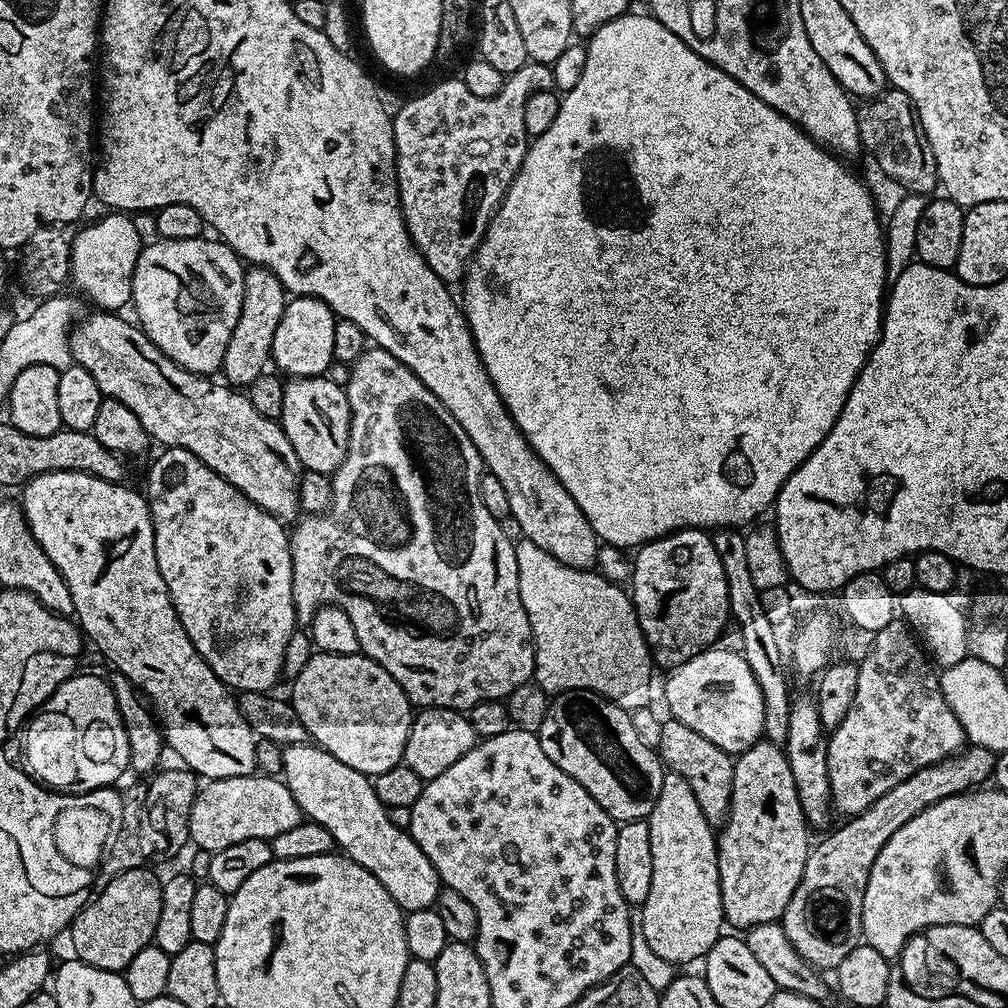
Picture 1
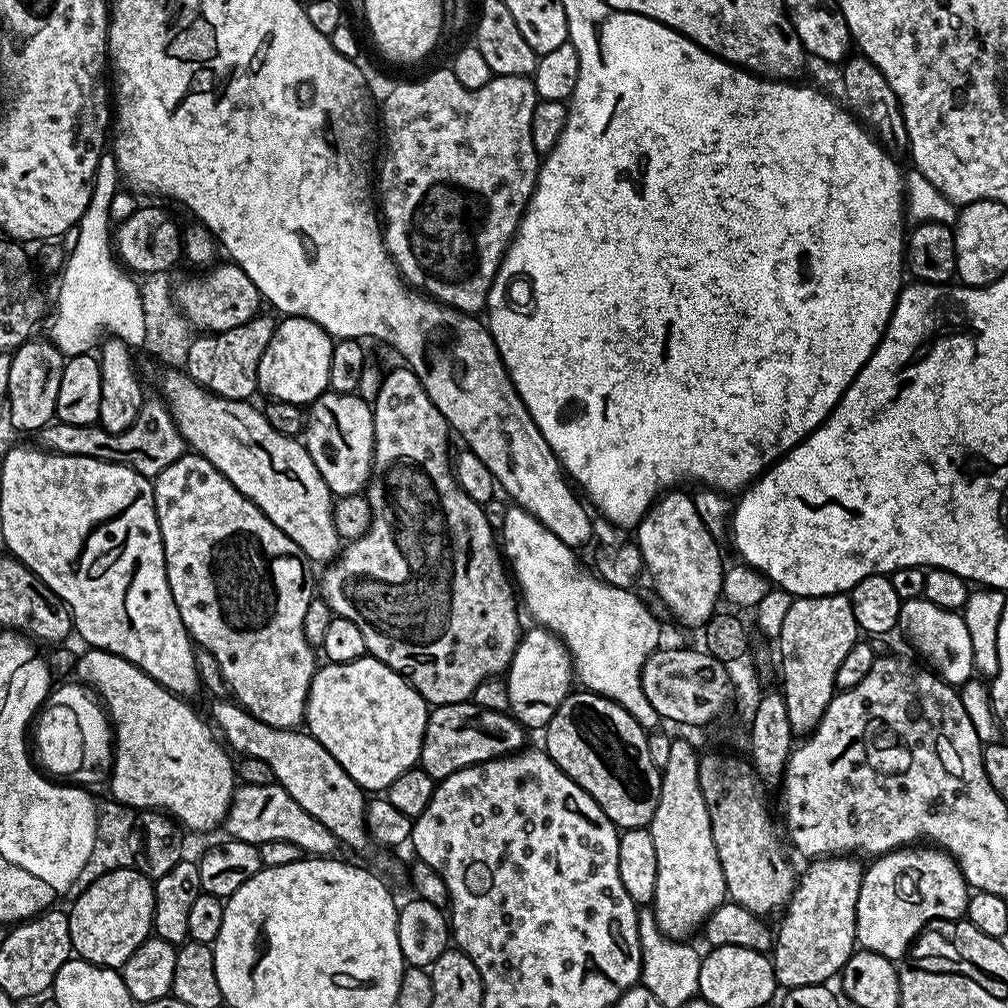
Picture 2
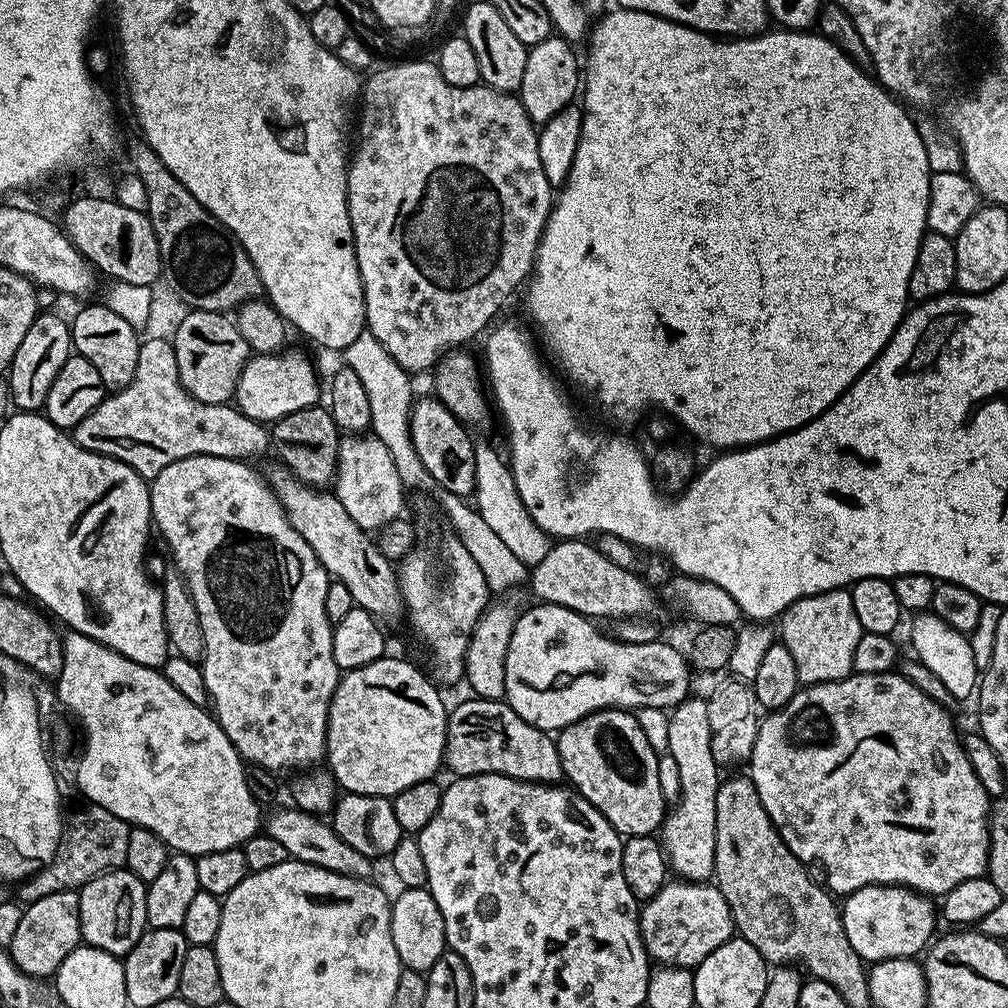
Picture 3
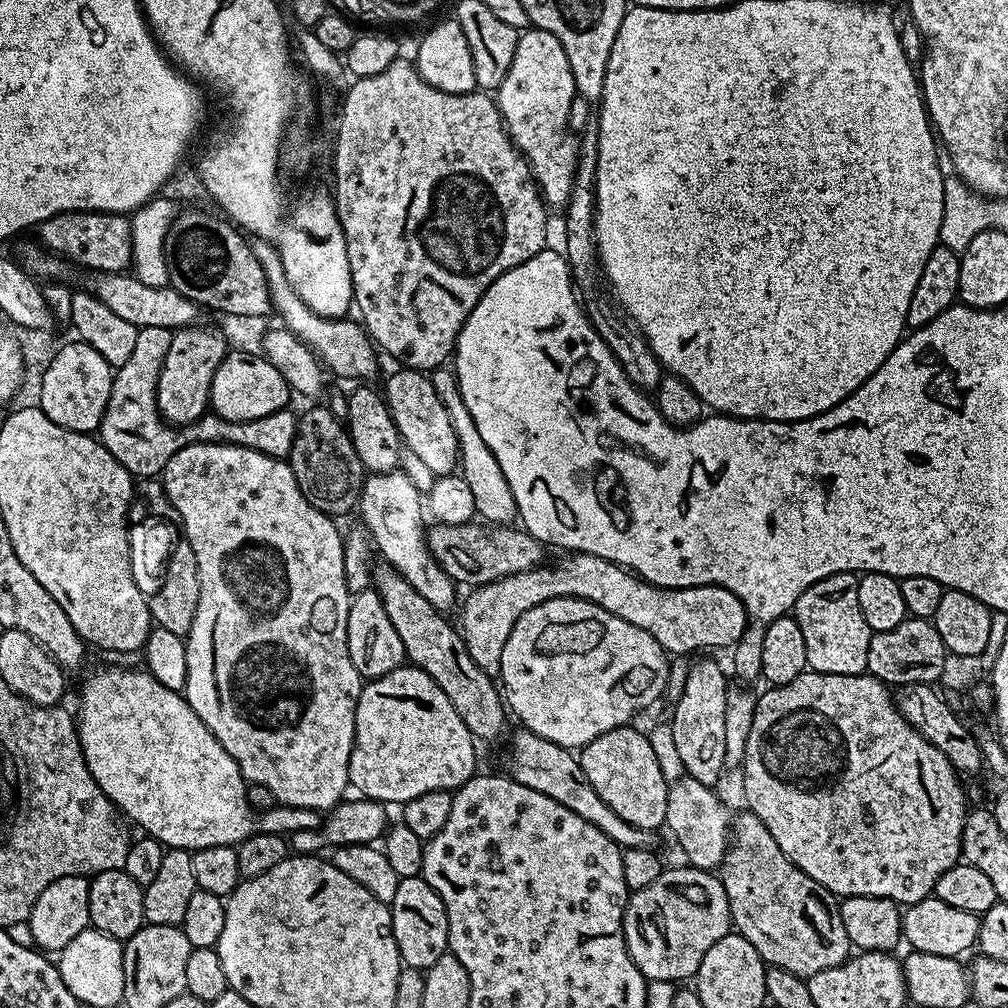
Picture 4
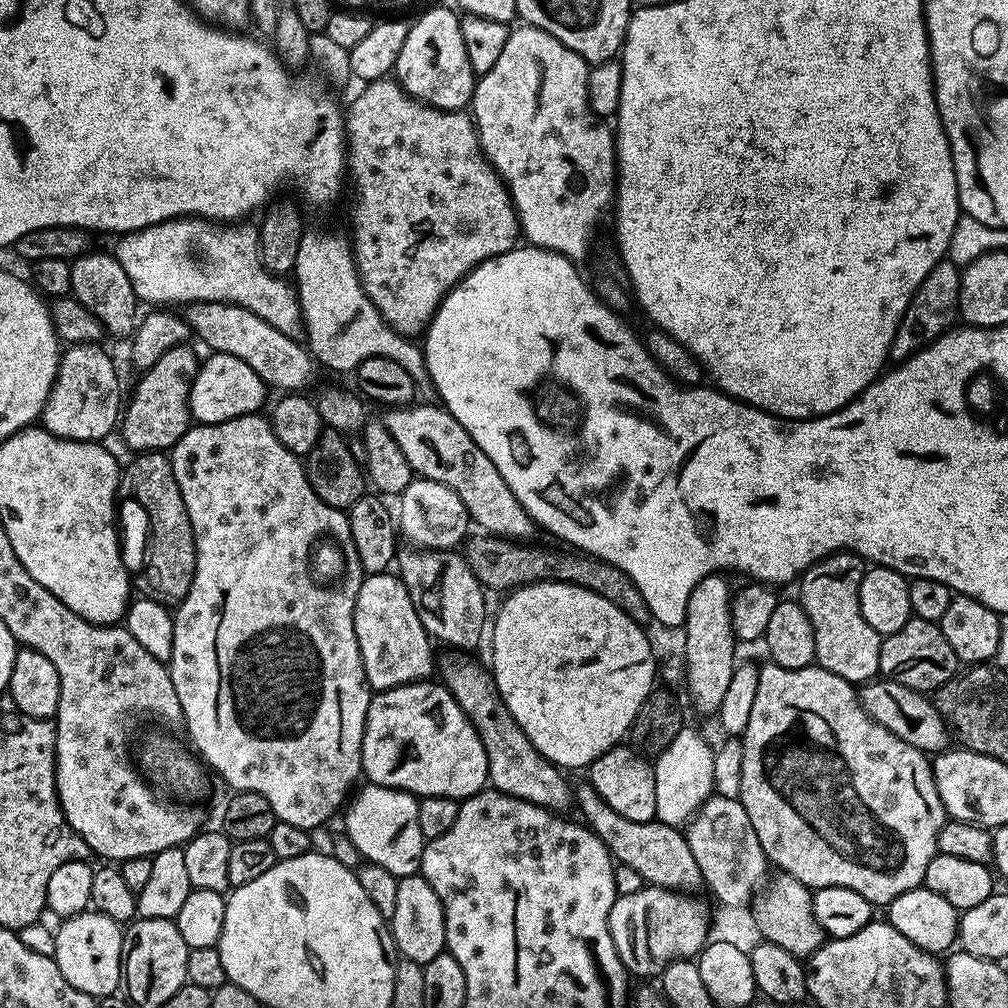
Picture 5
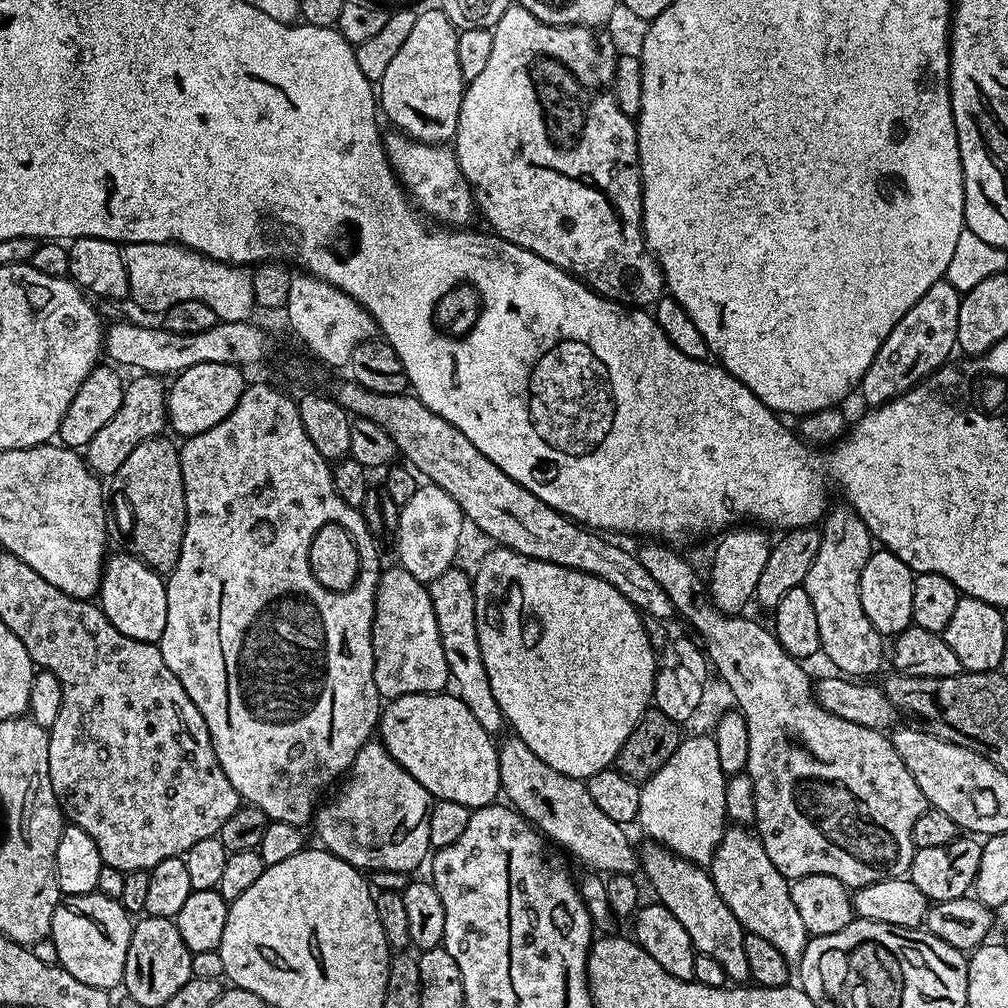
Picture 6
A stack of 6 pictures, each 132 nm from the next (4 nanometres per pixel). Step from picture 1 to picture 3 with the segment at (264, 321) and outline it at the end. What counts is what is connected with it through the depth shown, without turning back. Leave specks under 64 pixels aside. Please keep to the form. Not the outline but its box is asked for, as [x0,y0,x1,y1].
[171,310,250,404]

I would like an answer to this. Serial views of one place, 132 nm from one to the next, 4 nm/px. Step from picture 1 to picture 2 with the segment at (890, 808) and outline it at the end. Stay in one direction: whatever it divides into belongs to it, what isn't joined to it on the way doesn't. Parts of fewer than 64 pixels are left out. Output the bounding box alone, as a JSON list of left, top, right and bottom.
[770,856,865,990]

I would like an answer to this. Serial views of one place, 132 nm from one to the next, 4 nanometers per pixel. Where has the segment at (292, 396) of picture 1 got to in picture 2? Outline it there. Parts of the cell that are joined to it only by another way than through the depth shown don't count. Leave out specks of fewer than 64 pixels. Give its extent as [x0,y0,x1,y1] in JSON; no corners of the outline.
[302,391,374,497]

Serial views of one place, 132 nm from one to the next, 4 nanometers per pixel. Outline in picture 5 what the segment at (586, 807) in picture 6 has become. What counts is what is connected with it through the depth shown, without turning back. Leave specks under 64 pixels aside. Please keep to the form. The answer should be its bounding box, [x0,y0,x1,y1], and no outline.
[438,650,574,814]

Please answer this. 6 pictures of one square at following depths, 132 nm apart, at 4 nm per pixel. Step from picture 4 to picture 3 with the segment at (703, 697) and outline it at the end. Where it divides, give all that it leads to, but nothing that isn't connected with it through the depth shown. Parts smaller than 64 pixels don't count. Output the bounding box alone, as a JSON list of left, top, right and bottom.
[662,698,722,882]

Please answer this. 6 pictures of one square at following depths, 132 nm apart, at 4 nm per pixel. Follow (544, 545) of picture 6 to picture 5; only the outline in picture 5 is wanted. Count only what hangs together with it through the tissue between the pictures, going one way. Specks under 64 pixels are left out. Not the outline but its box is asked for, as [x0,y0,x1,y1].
[382,402,538,542]

